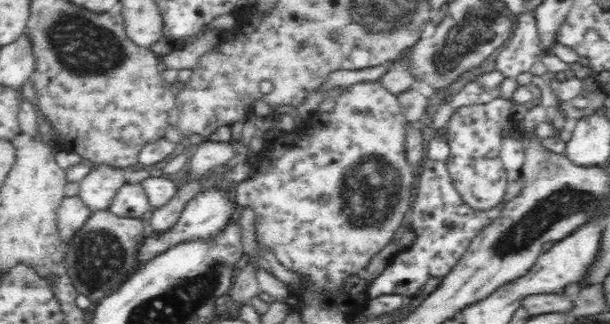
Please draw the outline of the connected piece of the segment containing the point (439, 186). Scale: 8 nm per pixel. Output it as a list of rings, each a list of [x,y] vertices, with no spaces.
[[[427,159],[421,164],[419,188],[411,204],[411,230],[416,239],[404,251],[397,252],[393,260],[369,286],[371,298],[382,294],[400,294],[407,300],[414,298],[422,286],[433,277],[443,277],[465,254],[471,240],[481,229],[498,216],[498,209],[477,212],[467,206],[451,183],[445,161]]]

